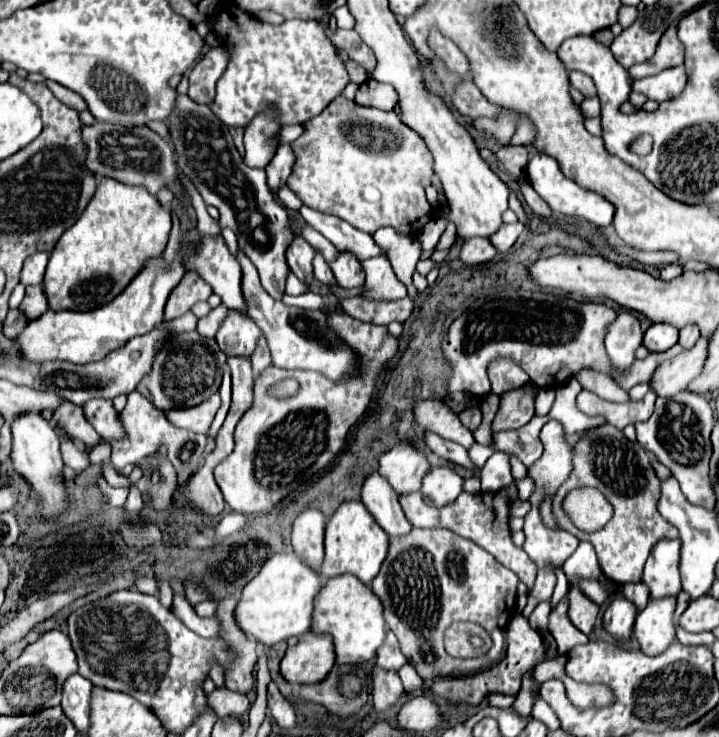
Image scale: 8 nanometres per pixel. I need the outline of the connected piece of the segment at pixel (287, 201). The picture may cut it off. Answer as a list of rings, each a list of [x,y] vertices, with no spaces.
[[[284,185],[279,189],[277,198],[288,210],[298,211],[303,205],[302,201],[287,185]]]

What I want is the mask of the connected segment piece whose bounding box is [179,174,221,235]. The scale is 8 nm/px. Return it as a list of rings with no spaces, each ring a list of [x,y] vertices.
[[[180,174],[179,179],[187,195],[190,199],[191,205],[195,210],[197,218],[197,229],[200,233],[208,235],[220,235],[221,228],[218,221],[215,221],[207,212],[207,206],[199,192],[195,189],[194,185],[184,175]]]

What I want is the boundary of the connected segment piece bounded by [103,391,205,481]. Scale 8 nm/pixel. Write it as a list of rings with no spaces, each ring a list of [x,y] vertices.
[[[137,391],[127,395],[127,405],[121,411],[121,421],[123,427],[127,431],[127,437],[121,441],[109,441],[103,439],[103,443],[111,443],[113,453],[111,453],[111,461],[115,469],[123,469],[125,465],[135,465],[141,459],[145,459],[145,455],[155,453],[161,445],[167,447],[167,453],[171,457],[173,467],[177,469],[177,475],[181,481],[189,479],[191,473],[195,473],[195,455],[201,455],[205,449],[205,435],[197,435],[197,433],[189,433],[187,429],[177,429],[161,409],[157,409],[151,401],[147,401],[145,397],[141,397]]]

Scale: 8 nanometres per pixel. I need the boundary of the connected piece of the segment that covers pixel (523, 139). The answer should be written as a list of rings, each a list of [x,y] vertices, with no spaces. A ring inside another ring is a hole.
[[[523,119],[523,121],[519,121],[517,133],[513,135],[511,145],[529,145],[529,143],[533,141],[533,137],[535,137],[535,129],[533,129],[533,125],[529,125],[529,121]]]

